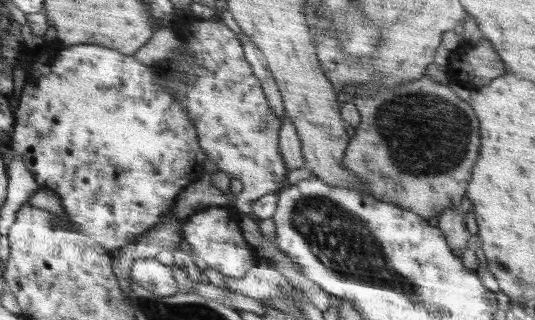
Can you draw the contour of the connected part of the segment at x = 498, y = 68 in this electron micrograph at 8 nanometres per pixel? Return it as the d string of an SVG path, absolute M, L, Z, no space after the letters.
M482 39L453 49L445 77L449 78L451 84L474 90L486 86L490 80L507 72L507 67L492 43L488 39Z

